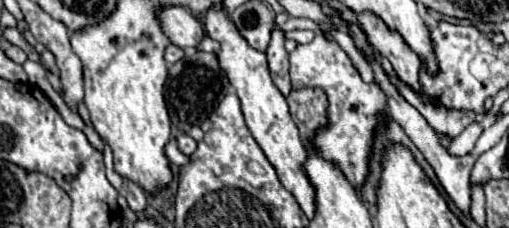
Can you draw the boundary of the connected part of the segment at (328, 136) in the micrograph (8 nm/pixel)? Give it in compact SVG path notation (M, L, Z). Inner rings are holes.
M313 39L307 45L297 45L289 53L289 73L293 89L301 87L323 87L329 97L329 125L313 137L313 145L325 159L335 161L347 179L359 189L367 175L367 159L371 151L371 139L375 127L381 123L379 111L387 107L385 95L377 85L365 83L359 77L359 71L353 67L347 53L329 39Z

